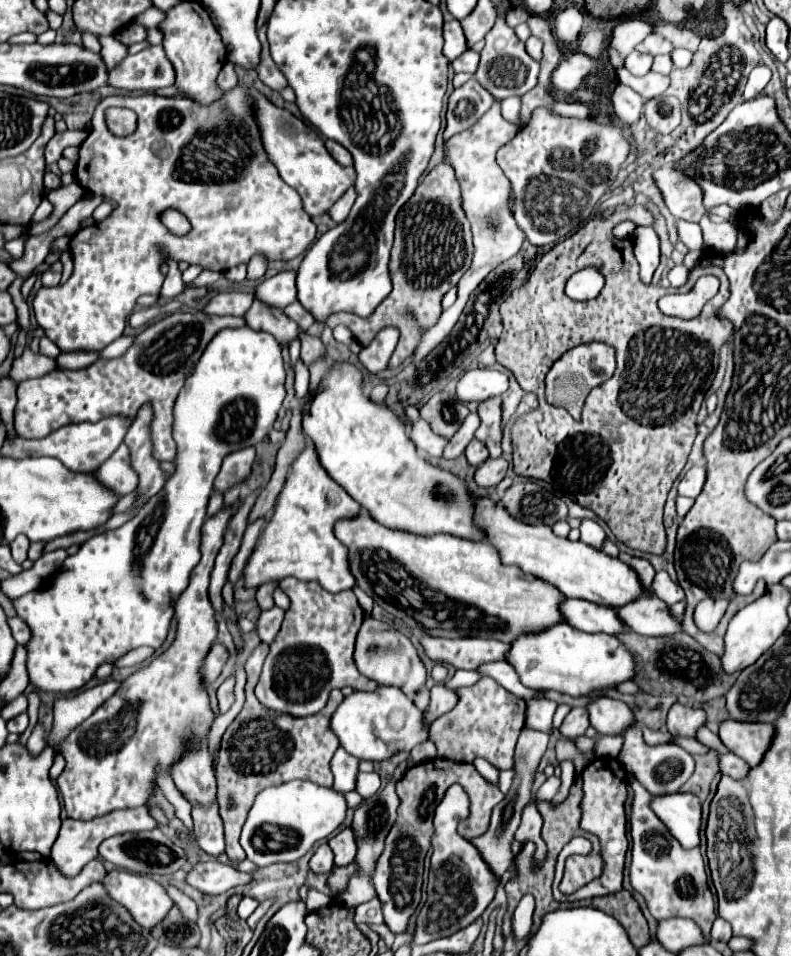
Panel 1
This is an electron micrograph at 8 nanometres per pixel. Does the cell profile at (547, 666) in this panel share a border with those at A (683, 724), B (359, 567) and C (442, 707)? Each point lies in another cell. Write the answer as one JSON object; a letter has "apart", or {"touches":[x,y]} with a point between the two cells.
{"A":"apart","B":{"touches":[537,632]},"C":"apart"}

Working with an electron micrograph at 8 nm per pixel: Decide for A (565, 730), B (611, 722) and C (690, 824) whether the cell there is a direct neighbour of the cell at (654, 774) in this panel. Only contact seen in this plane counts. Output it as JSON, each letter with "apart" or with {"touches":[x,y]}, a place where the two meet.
{"A":"apart","B":{"touches":[629,728]},"C":{"touches":[666,794]}}

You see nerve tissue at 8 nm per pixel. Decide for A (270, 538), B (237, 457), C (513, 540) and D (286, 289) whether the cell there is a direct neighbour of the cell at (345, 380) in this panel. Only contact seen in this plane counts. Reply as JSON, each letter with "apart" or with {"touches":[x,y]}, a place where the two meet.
{"A":{"touches":[331,476]},"B":"apart","C":{"touches":[477,522]},"D":"apart"}

